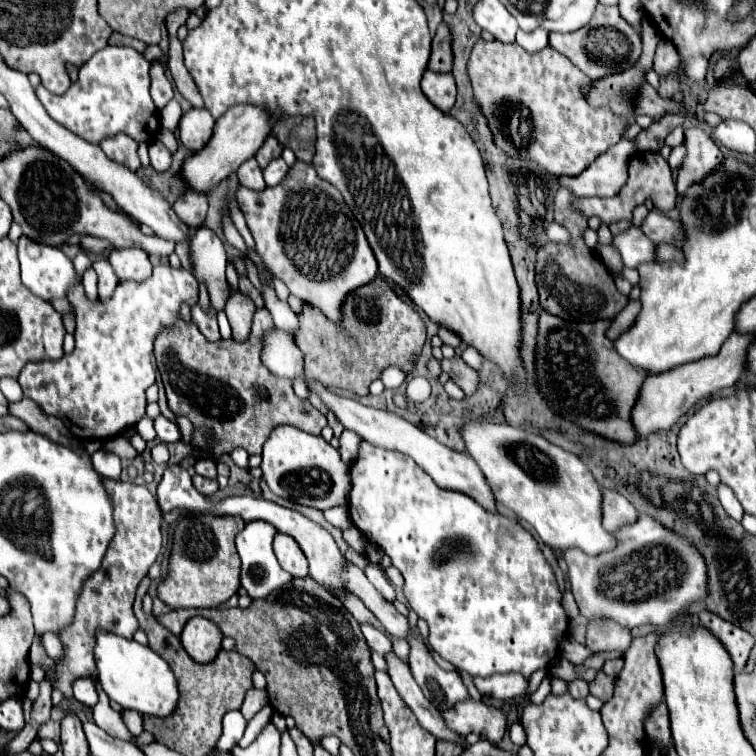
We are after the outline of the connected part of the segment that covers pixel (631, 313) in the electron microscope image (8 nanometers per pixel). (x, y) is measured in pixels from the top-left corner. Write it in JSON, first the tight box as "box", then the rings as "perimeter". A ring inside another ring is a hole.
{"box":[606,302,640,338],"perimeter":[[[628,302],[628,306],[626,306],[626,308],[624,308],[624,310],[622,310],[614,320],[612,320],[612,324],[610,324],[606,336],[612,338],[612,330],[624,334],[624,332],[632,326],[632,322],[634,322],[638,310],[640,310],[640,302]]]}

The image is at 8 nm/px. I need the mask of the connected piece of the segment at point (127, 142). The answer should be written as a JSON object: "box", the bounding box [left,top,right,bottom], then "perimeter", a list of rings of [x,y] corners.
{"box":[100,134,140,172],"perimeter":[[[116,134],[112,138],[104,138],[100,142],[100,148],[104,150],[104,154],[108,158],[112,158],[114,162],[130,168],[132,172],[136,172],[140,168],[140,158],[138,158],[138,144],[136,140],[132,140],[126,134]]]}

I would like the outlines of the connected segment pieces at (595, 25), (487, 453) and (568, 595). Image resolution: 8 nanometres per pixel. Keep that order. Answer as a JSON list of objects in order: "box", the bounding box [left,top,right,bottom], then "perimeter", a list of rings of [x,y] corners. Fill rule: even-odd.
[{"box":[550,4,642,80],"perimeter":[[[600,4],[588,26],[576,30],[576,32],[570,32],[570,34],[552,32],[550,46],[554,50],[558,50],[560,54],[564,54],[566,58],[570,58],[570,62],[578,70],[582,70],[590,80],[598,80],[602,76],[628,70],[640,58],[642,38],[640,38],[640,30],[636,26],[628,24],[620,16],[618,6],[602,6]]]},{"box":[462,422,620,556],"perimeter":[[[466,422],[462,428],[462,438],[466,442],[468,454],[476,460],[476,464],[484,472],[496,500],[506,508],[510,508],[520,520],[528,522],[538,532],[538,536],[546,546],[560,552],[578,548],[588,556],[598,556],[602,552],[614,550],[620,544],[620,540],[614,538],[614,534],[604,530],[602,526],[602,510],[600,510],[602,490],[596,484],[590,470],[586,468],[586,464],[576,454],[550,444],[546,438],[538,434],[530,434],[520,428],[512,428],[508,424]]]},{"box":[562,591,580,619],"perimeter":[[[566,591],[563,593],[562,605],[567,616],[570,619],[574,619],[580,614],[578,606],[571,591]]]}]

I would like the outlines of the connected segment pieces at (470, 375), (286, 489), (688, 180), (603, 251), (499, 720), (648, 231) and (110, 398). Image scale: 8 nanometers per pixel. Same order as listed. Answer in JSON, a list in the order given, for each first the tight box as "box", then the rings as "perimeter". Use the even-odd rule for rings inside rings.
[{"box":[441,356,478,394],"perimeter":[[[460,356],[443,358],[441,368],[466,394],[474,394],[474,390],[478,388],[478,372],[468,366]]]},{"box":[260,424,348,510],"perimeter":[[[286,424],[276,426],[264,444],[260,468],[270,490],[280,498],[318,510],[348,502],[348,464],[340,460],[338,450],[332,448],[322,436],[314,436]]]},{"box":[676,126,724,194],"perimeter":[[[700,126],[686,128],[684,134],[686,134],[684,144],[688,148],[688,154],[684,158],[684,164],[676,180],[680,194],[684,194],[692,184],[702,182],[710,172],[716,172],[724,162],[724,154],[720,146],[712,142],[712,138],[704,128]]]},{"box":[596,246,624,274],"perimeter":[[[596,246],[596,252],[602,256],[604,264],[606,264],[614,274],[620,274],[620,272],[624,270],[620,252],[618,252],[614,246]]]},{"box":[442,702,506,744],"perimeter":[[[458,702],[452,710],[442,712],[444,720],[452,730],[458,730],[460,736],[479,733],[490,744],[500,744],[506,734],[506,716],[498,708],[490,708],[486,702]]]},{"box":[642,210,686,248],"perimeter":[[[654,210],[642,222],[642,232],[656,244],[672,244],[676,248],[684,244],[684,234],[686,234],[680,220],[668,218]]]},{"box":[18,265,198,440],"perimeter":[[[158,265],[153,268],[153,275],[144,282],[126,281],[120,283],[118,289],[115,289],[115,293],[104,302],[94,302],[94,304],[88,302],[88,300],[86,300],[86,294],[84,294],[84,288],[72,290],[72,294],[68,294],[68,300],[72,302],[74,312],[76,312],[76,348],[74,348],[74,352],[72,352],[70,356],[62,356],[62,358],[56,360],[56,362],[28,362],[28,364],[22,368],[18,380],[20,380],[20,386],[22,386],[22,390],[24,390],[24,396],[30,398],[30,400],[34,400],[46,414],[60,418],[60,420],[68,426],[68,430],[70,430],[72,434],[76,434],[76,438],[80,438],[80,440],[92,440],[92,438],[108,440],[108,438],[120,434],[122,430],[126,430],[128,426],[136,424],[136,422],[144,416],[144,412],[146,412],[146,394],[144,394],[144,390],[146,390],[150,384],[154,384],[154,380],[156,380],[156,372],[154,372],[154,366],[152,366],[152,342],[154,342],[156,334],[158,334],[162,328],[174,324],[174,314],[180,312],[180,304],[182,304],[182,302],[188,302],[190,306],[194,306],[194,304],[198,302],[198,280],[194,278],[190,271],[184,268],[177,270],[170,265]]]}]

